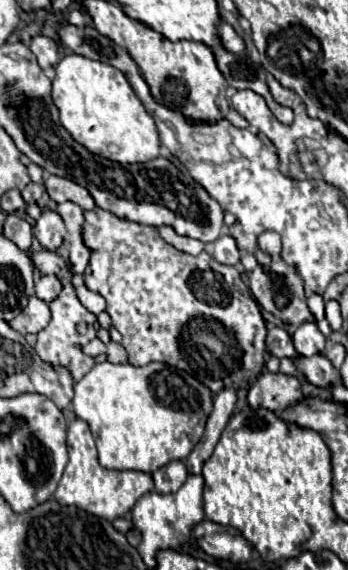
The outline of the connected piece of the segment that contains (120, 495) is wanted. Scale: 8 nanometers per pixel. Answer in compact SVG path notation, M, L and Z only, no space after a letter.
M80 418L72 420L68 426L68 464L64 470L64 476L56 488L54 498L60 504L66 506L78 506L94 516L114 520L132 510L132 506L150 490L154 490L152 476L146 472L116 472L116 470L106 470L100 466L98 456L96 456L96 446L92 432L88 424Z

